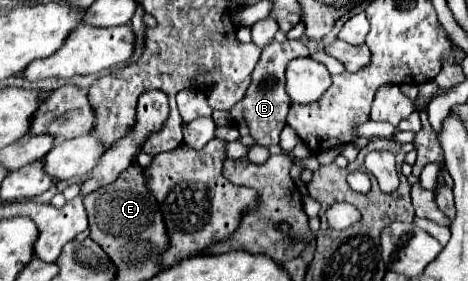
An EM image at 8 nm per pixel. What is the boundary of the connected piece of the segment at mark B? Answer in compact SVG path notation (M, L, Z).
M302 40L290 42L290 48L286 48L280 42L268 44L262 50L262 56L260 56L260 60L258 60L258 64L256 64L256 68L252 72L252 84L250 84L250 88L246 90L244 98L230 110L232 118L238 124L242 124L242 118L244 118L244 124L250 128L250 134L262 146L278 144L280 132L286 126L286 114L288 114L288 108L290 108L290 96L284 90L286 88L284 70L288 66L288 62L294 60L294 58L298 58L298 56L308 56L308 48L306 48L306 44Z

